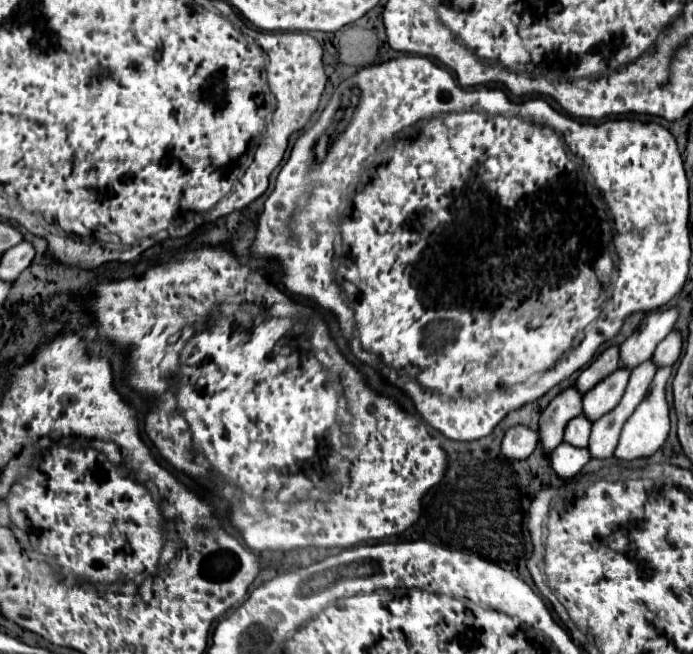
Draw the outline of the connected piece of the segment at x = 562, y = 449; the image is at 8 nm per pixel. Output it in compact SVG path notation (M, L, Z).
M560 444L550 458L556 476L562 480L576 478L588 460L590 456L586 448L572 448L570 444Z

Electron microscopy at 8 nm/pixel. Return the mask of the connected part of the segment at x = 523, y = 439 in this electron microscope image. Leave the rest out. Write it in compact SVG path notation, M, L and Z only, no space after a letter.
M514 426L506 432L500 450L508 460L526 460L534 452L536 444L538 444L536 432L532 432L526 426Z

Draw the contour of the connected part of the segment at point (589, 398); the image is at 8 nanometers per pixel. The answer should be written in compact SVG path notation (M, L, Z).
M618 368L608 380L602 380L596 388L588 390L582 398L582 410L584 416L590 422L596 422L604 414L608 414L612 408L618 406L626 384L628 384L630 372L624 372L624 368Z

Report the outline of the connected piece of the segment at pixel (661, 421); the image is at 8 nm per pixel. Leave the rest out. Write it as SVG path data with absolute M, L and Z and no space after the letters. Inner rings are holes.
M660 368L656 372L646 398L640 402L636 412L624 424L622 434L620 434L620 442L618 442L616 452L614 452L614 456L618 460L632 462L638 458L648 458L666 442L668 432L670 432L670 416L668 416L668 404L666 404L666 382L668 382L670 374L672 374L672 368Z

